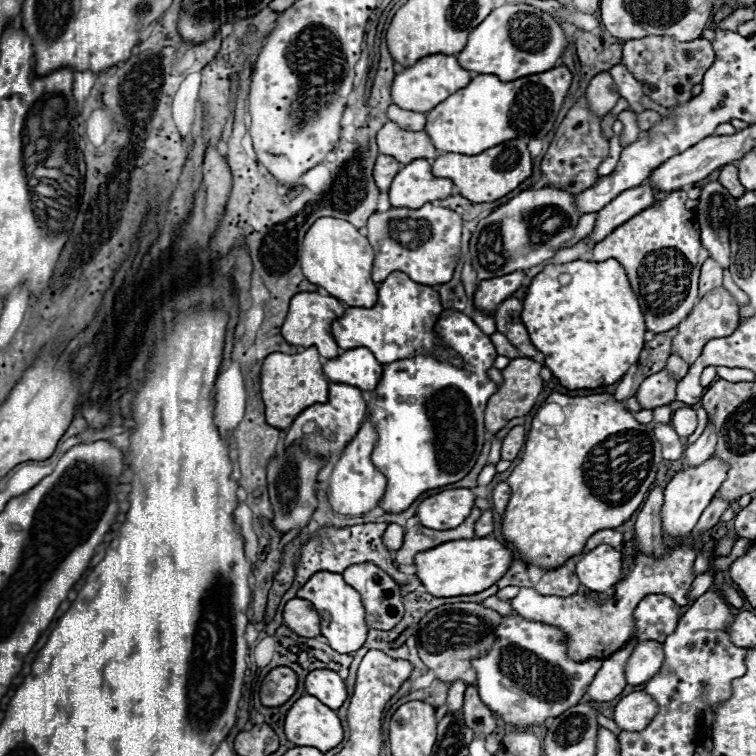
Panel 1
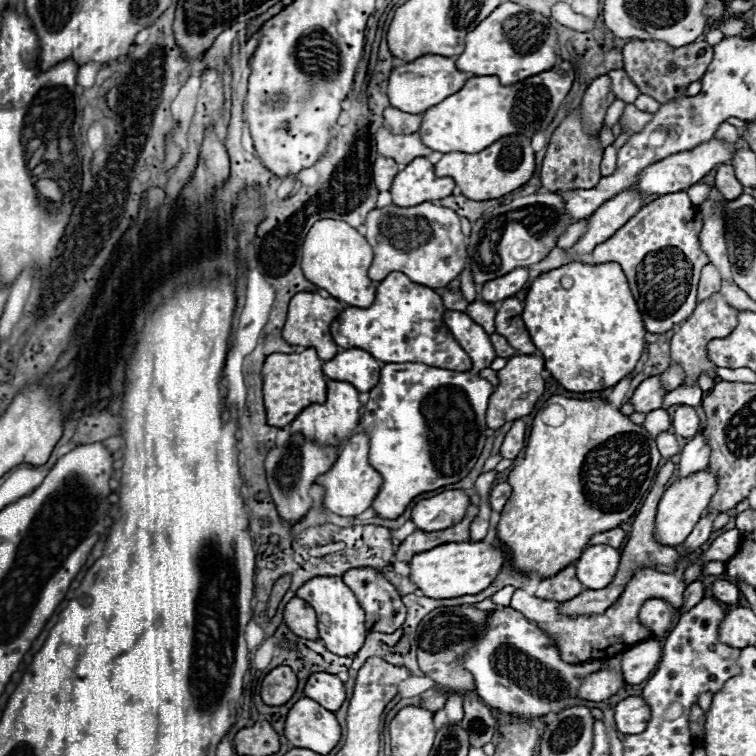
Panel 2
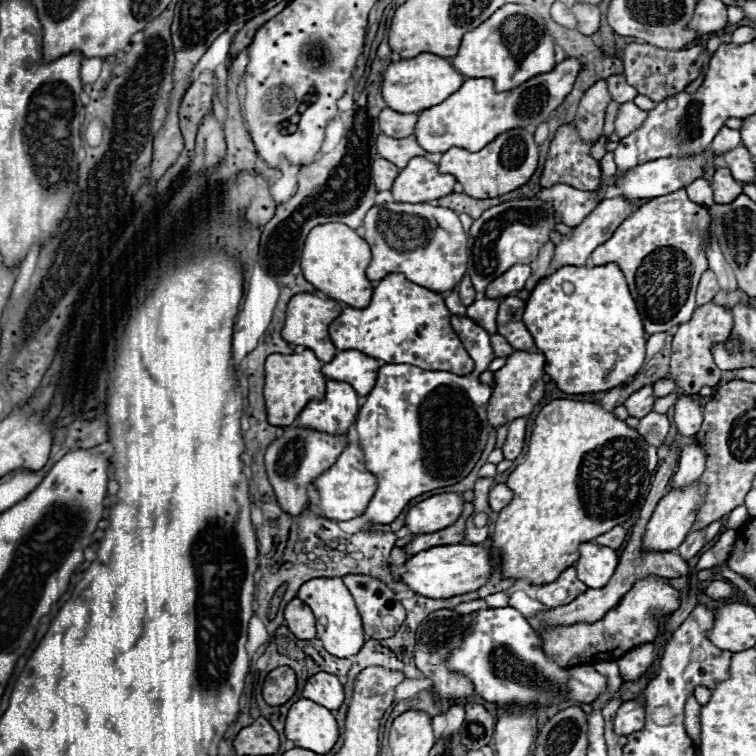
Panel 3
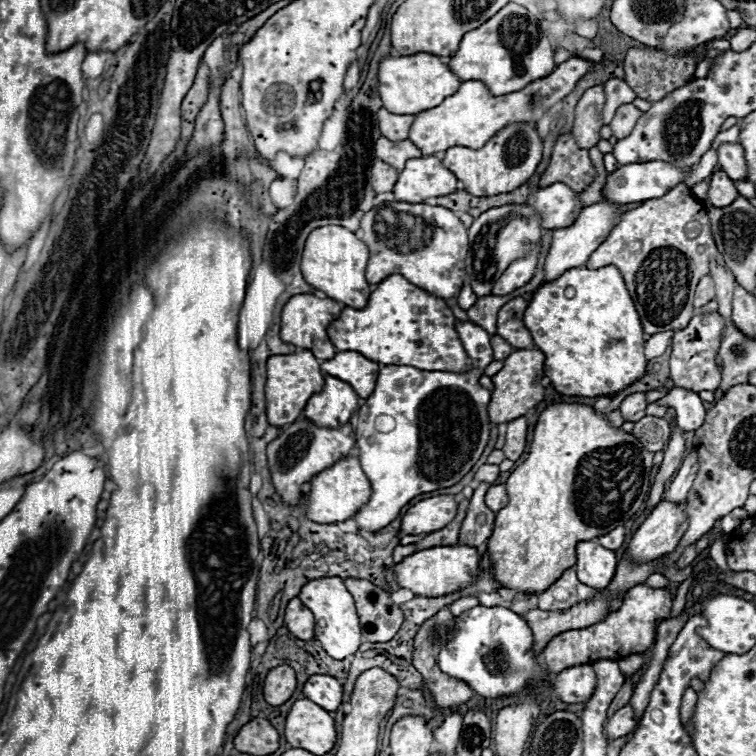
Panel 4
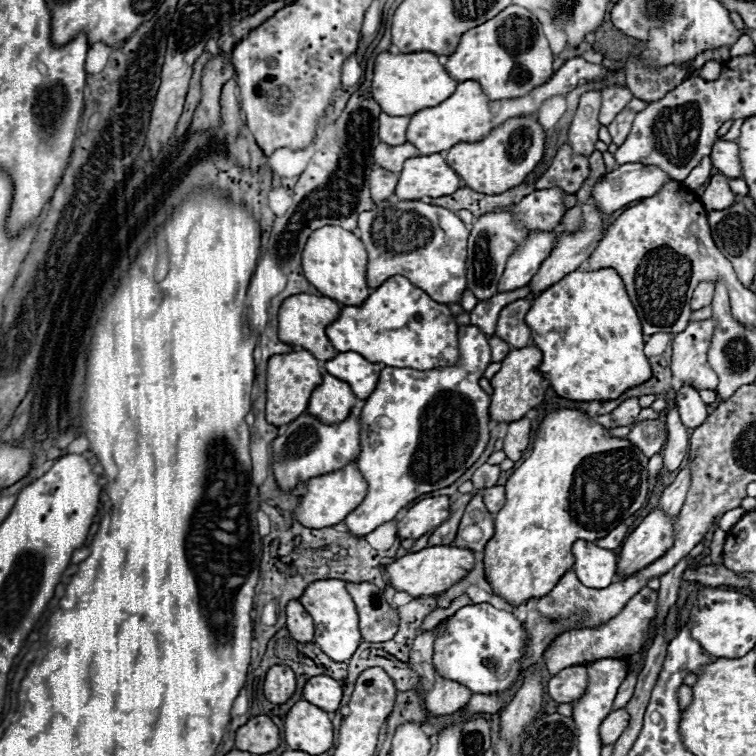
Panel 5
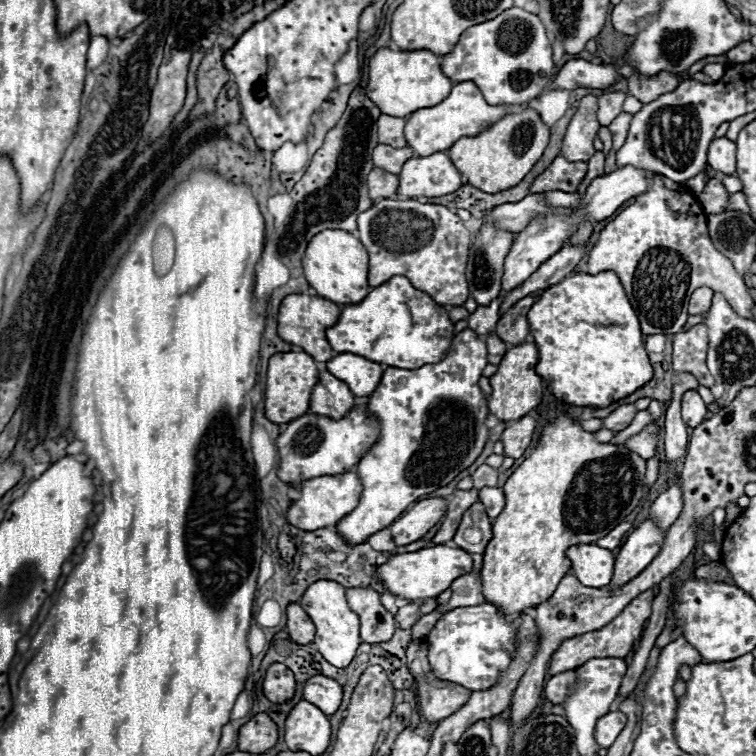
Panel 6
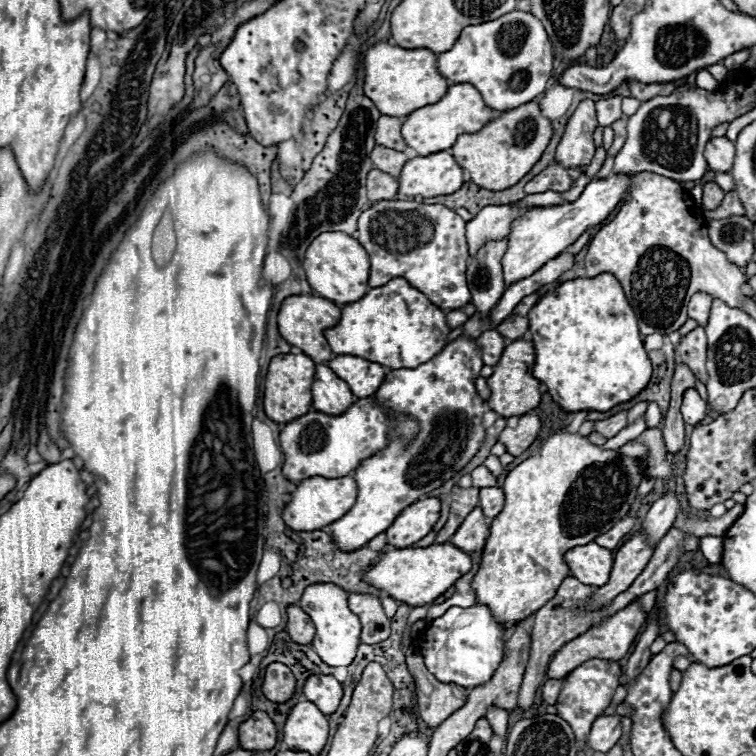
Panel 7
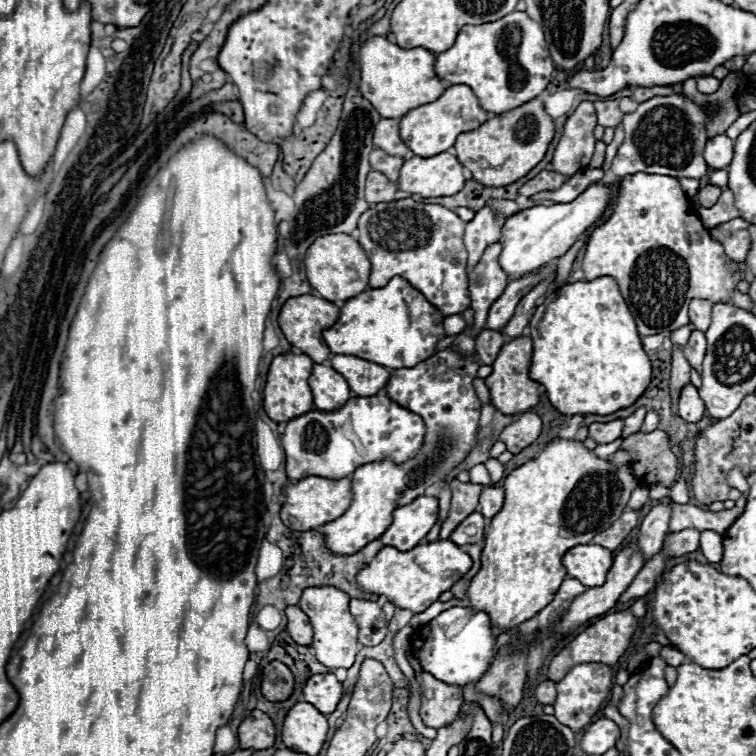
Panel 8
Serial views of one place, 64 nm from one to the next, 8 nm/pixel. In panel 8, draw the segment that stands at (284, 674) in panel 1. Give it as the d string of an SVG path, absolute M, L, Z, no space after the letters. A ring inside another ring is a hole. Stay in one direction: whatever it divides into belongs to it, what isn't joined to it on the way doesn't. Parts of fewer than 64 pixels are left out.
M270 662L262 670L262 684L260 690L266 700L270 702L282 702L292 694L294 688L294 676L282 662Z

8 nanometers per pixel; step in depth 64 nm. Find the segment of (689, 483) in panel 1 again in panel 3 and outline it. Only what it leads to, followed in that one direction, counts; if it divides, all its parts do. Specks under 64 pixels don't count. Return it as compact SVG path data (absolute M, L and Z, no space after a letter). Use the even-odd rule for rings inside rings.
M698 482L690 484L688 488L668 492L658 502L652 518L646 524L646 532L644 532L642 544L640 544L642 552L672 552L672 550L676 550L684 542L688 532L692 530L694 514L698 512L698 506L702 504L702 498L704 498L704 486L700 486Z

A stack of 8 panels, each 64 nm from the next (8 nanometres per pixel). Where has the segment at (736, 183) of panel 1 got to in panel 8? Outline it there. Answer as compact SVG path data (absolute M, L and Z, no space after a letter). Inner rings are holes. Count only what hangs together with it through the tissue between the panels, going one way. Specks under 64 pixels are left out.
M708 184L708 186L700 188L700 192L698 192L698 202L700 202L700 206L710 208L710 206L714 206L714 204L716 204L716 200L718 200L718 196L720 196L720 194L722 194L722 188Z

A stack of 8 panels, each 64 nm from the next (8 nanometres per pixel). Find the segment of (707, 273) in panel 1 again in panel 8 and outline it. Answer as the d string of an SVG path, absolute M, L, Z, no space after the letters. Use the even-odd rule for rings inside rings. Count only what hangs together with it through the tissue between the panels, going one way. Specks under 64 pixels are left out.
M694 298L690 302L690 322L696 326L696 330L702 330L702 332L708 330L712 306L714 306L712 302L706 302L706 300L700 300L700 298Z

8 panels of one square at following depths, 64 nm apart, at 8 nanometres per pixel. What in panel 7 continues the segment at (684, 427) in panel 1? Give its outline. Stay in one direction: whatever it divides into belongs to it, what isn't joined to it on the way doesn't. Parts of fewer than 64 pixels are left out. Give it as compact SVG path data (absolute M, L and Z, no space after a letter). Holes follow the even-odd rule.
M694 388L686 390L684 400L682 400L682 408L680 408L684 422L696 426L706 416L706 410L708 410L708 404L698 396L698 392Z

